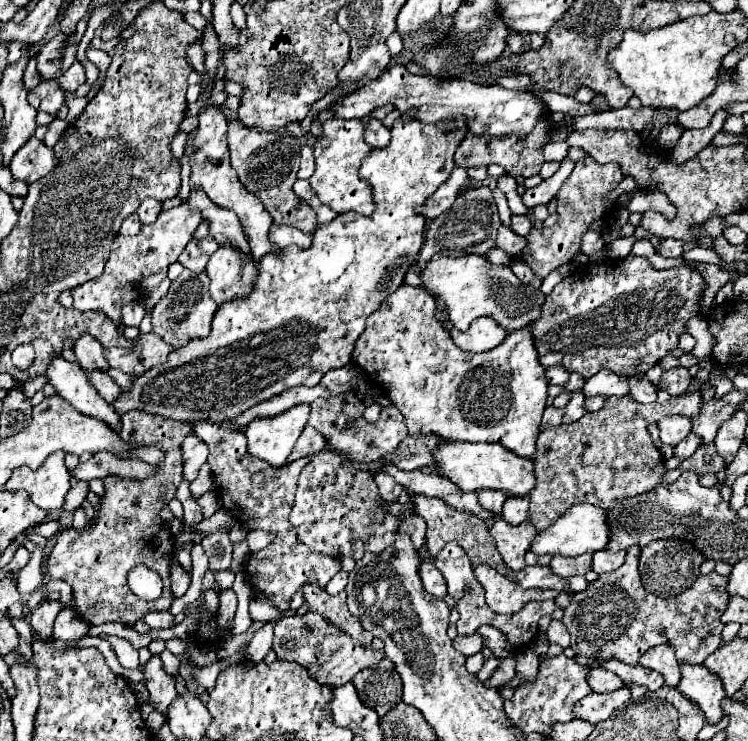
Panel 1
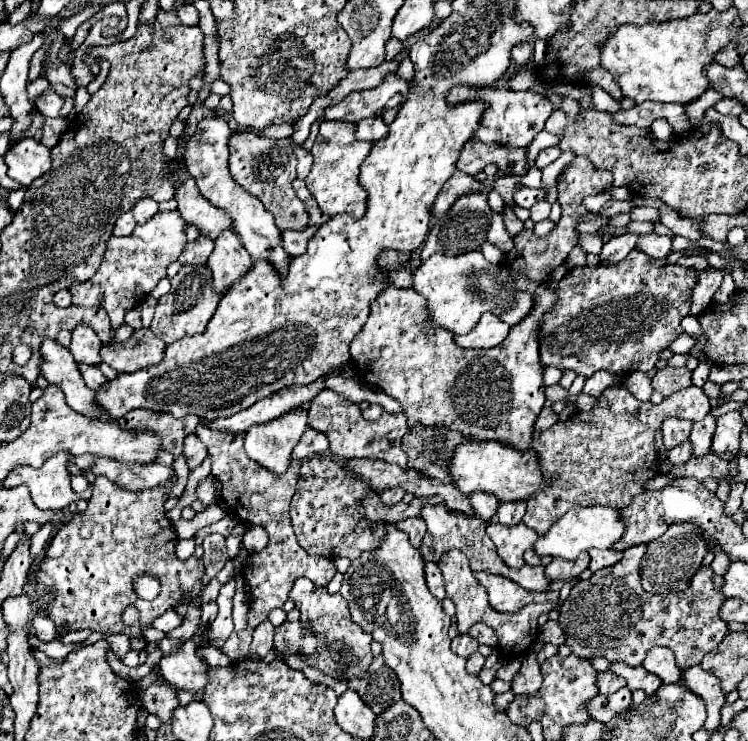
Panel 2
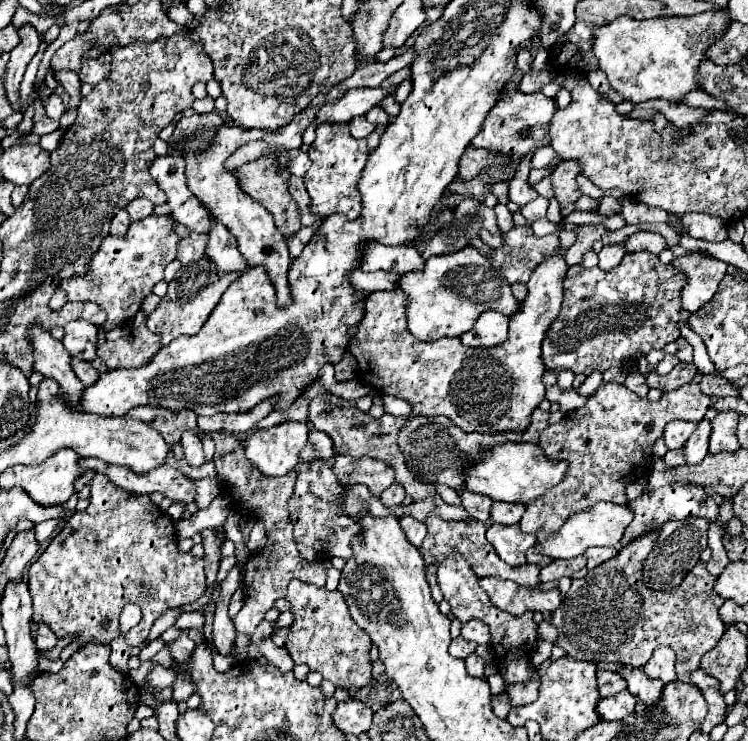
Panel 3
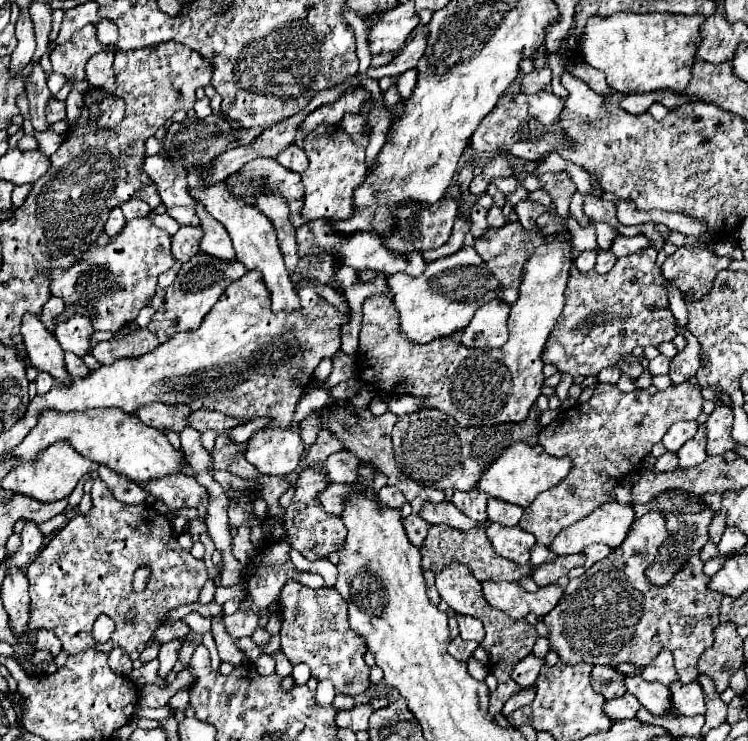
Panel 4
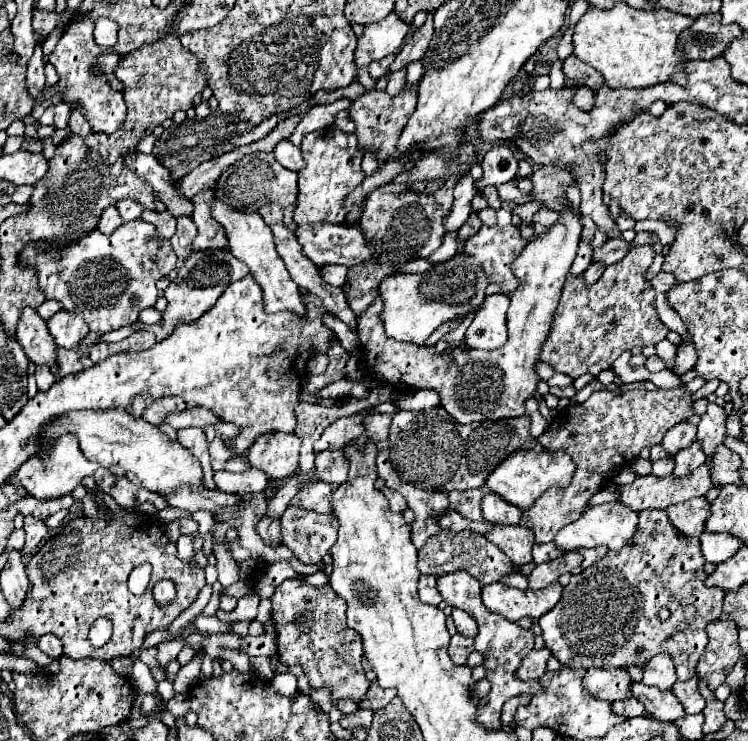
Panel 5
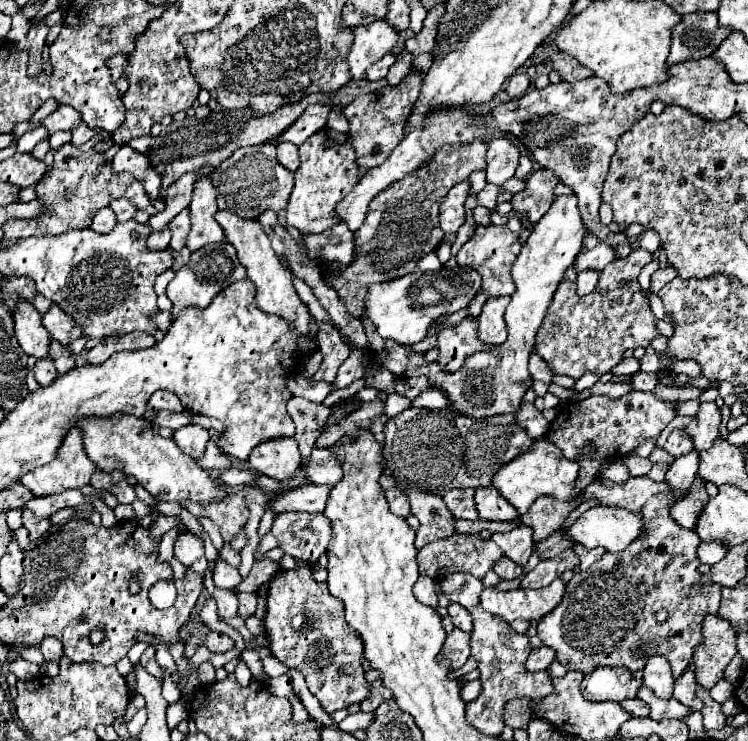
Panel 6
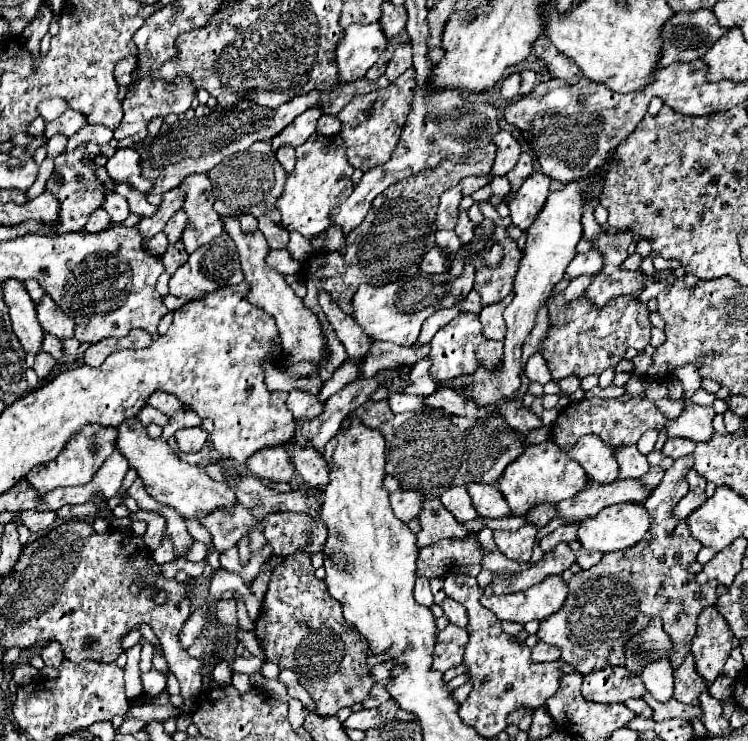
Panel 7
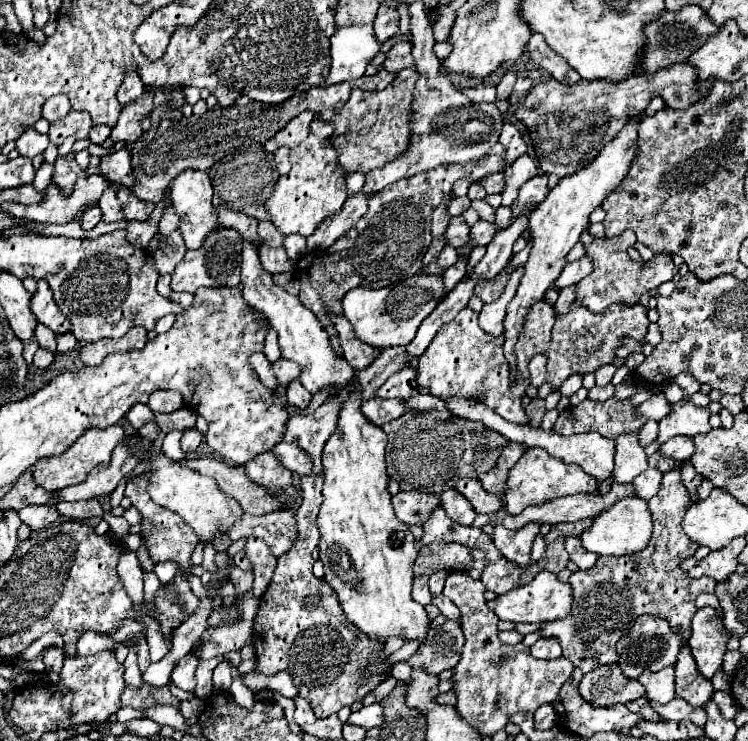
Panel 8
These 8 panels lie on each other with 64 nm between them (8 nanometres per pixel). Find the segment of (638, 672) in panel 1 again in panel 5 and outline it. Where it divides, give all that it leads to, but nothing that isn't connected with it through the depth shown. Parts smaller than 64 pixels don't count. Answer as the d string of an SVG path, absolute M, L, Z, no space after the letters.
M632 682L630 692L660 722L674 722L684 716L682 704L678 704L678 700L672 696L672 692L662 692L658 688L650 688L642 682Z

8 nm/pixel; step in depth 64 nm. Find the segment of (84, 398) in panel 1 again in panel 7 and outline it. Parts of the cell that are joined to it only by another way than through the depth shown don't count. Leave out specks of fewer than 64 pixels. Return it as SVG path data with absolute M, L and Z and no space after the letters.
M14 278L6 280L4 282L4 300L6 300L8 308L10 308L14 334L18 336L22 348L26 352L32 352L32 354L42 352L44 330L38 324L36 306L34 306L32 298L28 296L24 284L14 280Z

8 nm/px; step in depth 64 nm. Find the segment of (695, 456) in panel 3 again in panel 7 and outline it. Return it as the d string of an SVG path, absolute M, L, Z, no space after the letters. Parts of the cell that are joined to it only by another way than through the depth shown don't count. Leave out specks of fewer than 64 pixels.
M692 456L678 458L674 466L666 470L652 496L644 502L644 508L650 514L650 532L646 532L646 540L634 548L604 554L602 562L594 568L574 574L568 582L570 596L566 598L562 612L542 620L536 632L538 638L560 648L560 658L576 672L588 674L606 666L626 666L626 642L642 632L654 616L662 616L662 628L670 636L672 668L676 670L688 656L700 612L718 602L718 584L700 586L696 576L688 572L688 566L696 562L702 544L690 536L686 522L676 520L672 514L674 506L688 492L686 472L692 468Z

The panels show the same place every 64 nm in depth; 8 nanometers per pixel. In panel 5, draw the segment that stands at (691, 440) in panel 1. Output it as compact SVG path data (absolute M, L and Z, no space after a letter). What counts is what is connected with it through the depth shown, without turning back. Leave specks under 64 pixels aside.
M668 456L666 460L656 460L656 462L652 462L652 474L654 476L670 476L672 474L672 470L674 470L674 458L672 456Z

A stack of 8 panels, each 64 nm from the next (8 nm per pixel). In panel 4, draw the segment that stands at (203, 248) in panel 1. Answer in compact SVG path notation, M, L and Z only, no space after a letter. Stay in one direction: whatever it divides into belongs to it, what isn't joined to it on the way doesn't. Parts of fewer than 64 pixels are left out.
M182 226L174 236L172 236L172 254L178 262L188 262L192 256L200 252L198 244L202 240L202 228L194 226Z

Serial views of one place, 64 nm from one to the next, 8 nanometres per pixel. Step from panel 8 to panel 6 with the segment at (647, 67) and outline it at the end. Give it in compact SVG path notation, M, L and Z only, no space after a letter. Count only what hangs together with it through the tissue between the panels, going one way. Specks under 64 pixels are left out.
M714 12L682 16L682 22L672 32L668 64L712 56L714 48L718 48L718 44L722 44L730 32L732 28L718 24L718 16Z

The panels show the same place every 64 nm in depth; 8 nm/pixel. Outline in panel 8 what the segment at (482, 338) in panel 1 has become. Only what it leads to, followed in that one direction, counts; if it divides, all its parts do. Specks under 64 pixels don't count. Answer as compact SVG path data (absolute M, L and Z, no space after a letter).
M518 266L512 272L504 294L496 302L490 302L490 304L482 306L482 310L480 310L480 328L484 328L490 336L504 334L504 326L502 324L504 324L504 316L506 316L506 306L514 298L514 292L518 288L520 276L522 276L522 266Z

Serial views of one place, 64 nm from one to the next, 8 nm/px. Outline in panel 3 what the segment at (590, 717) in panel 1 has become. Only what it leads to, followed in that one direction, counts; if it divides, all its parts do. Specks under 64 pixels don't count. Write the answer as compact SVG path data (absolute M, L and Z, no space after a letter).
M622 690L618 692L618 696L600 698L598 716L602 716L602 720L608 720L608 722L612 720L618 722L634 712L634 704L636 704L636 698L628 690Z

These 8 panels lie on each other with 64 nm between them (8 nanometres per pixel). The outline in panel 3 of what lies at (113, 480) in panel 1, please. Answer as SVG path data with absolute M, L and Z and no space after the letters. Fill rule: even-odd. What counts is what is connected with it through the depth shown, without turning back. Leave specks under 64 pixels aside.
M132 408L132 412L128 412L130 418L134 420L142 420L144 424L150 424L152 428L156 428L168 448L174 448L176 444L180 444L180 436L186 430L196 430L196 414L190 410L184 412L170 412L164 408ZM96 474L90 480L90 506L84 512L76 512L58 536L48 544L40 558L30 566L28 586L34 600L34 622L44 622L52 632L62 638L68 634L78 634L78 642L100 642L110 644L120 636L118 616L124 604L134 602L142 608L142 620L130 632L126 632L126 642L134 648L148 638L148 632L158 616L168 608L184 606L196 602L206 590L204 562L192 554L182 554L176 548L176 526L168 514L160 510L150 496L130 496L114 486L104 474Z

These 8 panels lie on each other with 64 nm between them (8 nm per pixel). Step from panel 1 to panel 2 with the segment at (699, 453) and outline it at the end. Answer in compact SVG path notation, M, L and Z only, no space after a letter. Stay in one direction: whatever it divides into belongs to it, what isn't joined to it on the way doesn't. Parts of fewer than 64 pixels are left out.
M706 452L706 456L690 458L686 464L674 466L670 470L670 474L674 474L676 478L680 478L680 476L694 476L700 482L704 478L710 478L710 476L722 480L722 478L728 478L728 468L730 468L730 462L728 460L722 460L714 452Z

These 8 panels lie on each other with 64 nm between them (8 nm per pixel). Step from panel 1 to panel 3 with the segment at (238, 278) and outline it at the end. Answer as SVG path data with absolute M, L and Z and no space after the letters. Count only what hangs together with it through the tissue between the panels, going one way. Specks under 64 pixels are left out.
M216 222L208 236L210 236L210 244L206 248L206 256L216 264L218 276L224 276L230 272L244 272L248 268L246 260L242 260L238 252L234 234L222 222L220 224Z

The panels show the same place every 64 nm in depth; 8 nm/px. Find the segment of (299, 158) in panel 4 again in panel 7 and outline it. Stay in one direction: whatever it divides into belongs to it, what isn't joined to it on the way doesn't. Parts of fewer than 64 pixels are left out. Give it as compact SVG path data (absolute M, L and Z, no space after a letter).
M282 146L276 150L276 158L278 162L284 166L286 172L292 172L294 170L294 164L296 164L296 156L294 156L294 148L292 146Z

